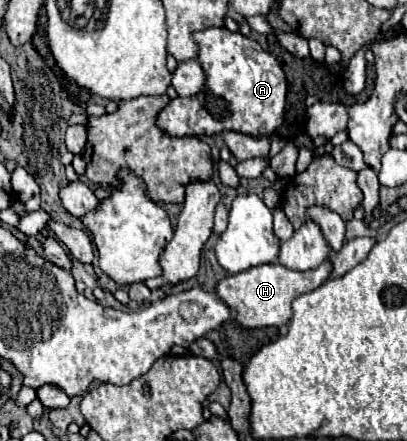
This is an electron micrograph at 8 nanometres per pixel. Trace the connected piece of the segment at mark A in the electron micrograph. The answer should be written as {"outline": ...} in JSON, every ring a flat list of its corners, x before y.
{"outline":[[207,28,195,34,195,40,199,44,199,64,203,66,207,74,207,86,191,96,191,98,175,98,169,102,167,108,159,114,159,128,165,130,169,136,213,136,223,130,237,130,251,136,261,134,273,134,285,116,285,96,287,96,287,80,281,70,281,64,277,58,269,52,265,52,255,40,233,34,227,28]]}

